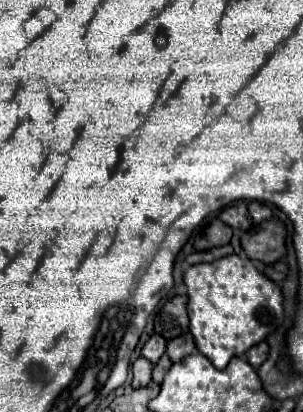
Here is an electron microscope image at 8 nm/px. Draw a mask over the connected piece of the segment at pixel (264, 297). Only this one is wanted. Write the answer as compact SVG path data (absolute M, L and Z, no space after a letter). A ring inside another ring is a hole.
M236 254L210 264L194 264L184 272L188 288L188 318L198 352L218 370L224 370L232 356L244 356L248 348L266 340L270 330L282 324L282 290L258 272L249 259Z

